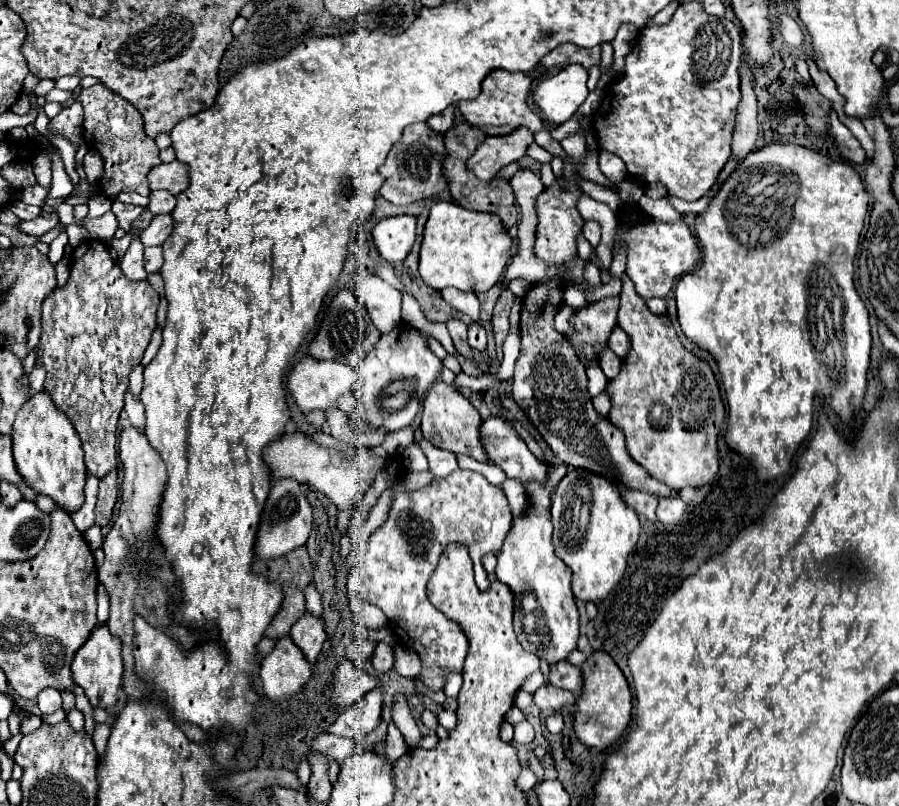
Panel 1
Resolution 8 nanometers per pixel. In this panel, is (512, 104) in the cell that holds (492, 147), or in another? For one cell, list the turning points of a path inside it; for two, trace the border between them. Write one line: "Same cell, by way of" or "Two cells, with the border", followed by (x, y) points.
Two cells, with the border (487, 136), (507, 135), (508, 133), (514, 131), (516, 127), (521, 126), (527, 127), (528, 129), (530, 129), (530, 131), (533, 131), (534, 134)

